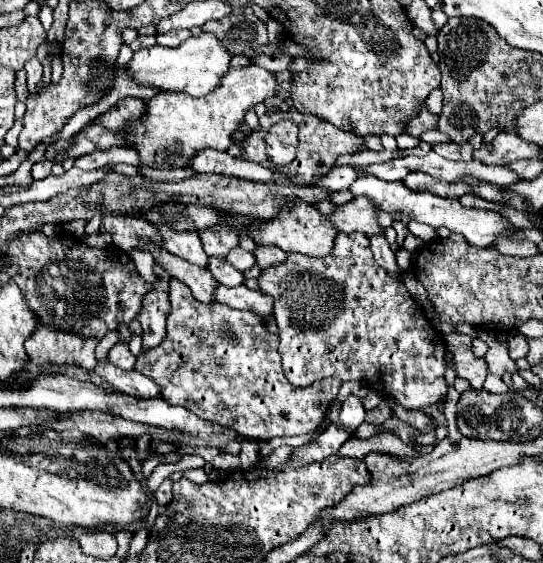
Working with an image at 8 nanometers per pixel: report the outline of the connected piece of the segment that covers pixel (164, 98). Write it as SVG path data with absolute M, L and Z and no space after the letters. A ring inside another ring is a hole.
M259 65L233 67L223 77L223 83L205 97L163 91L149 99L145 117L127 129L127 139L133 143L131 147L141 155L141 165L149 165L153 169L181 167L199 149L229 149L235 143L233 135L237 133L237 127L243 123L245 113L257 103L271 99L275 91L279 91L275 73Z

